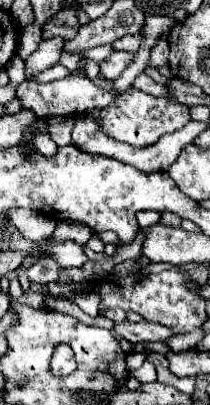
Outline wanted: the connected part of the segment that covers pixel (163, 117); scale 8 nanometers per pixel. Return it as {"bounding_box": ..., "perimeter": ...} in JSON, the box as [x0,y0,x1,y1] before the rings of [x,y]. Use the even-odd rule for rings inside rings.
{"bounding_box":[90,88,190,148],"perimeter":[[[138,88],[126,90],[114,104],[110,104],[106,108],[94,108],[94,110],[90,110],[90,114],[100,118],[98,124],[100,124],[100,130],[104,134],[108,134],[120,142],[128,142],[132,146],[138,146],[138,148],[158,142],[160,136],[180,130],[190,120],[188,106],[176,104],[170,100],[160,100],[160,98],[150,96]]]}

